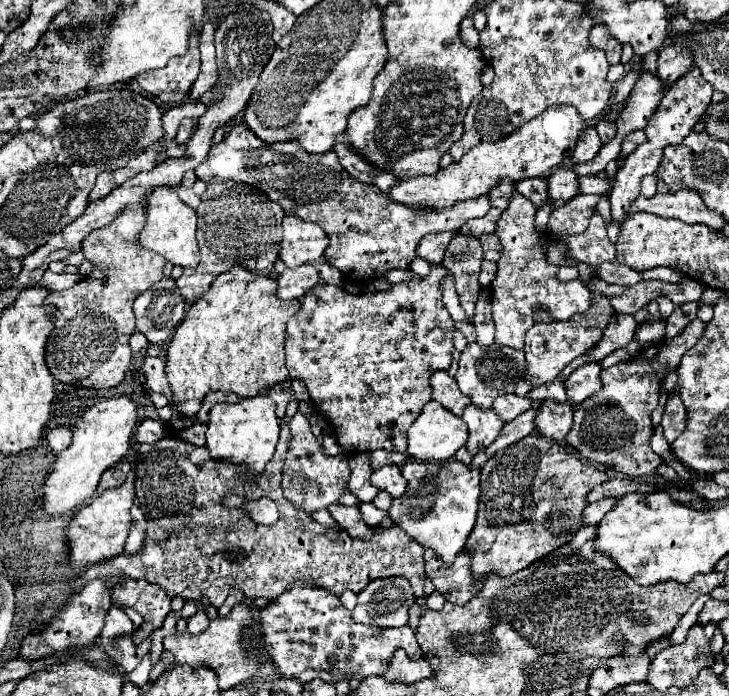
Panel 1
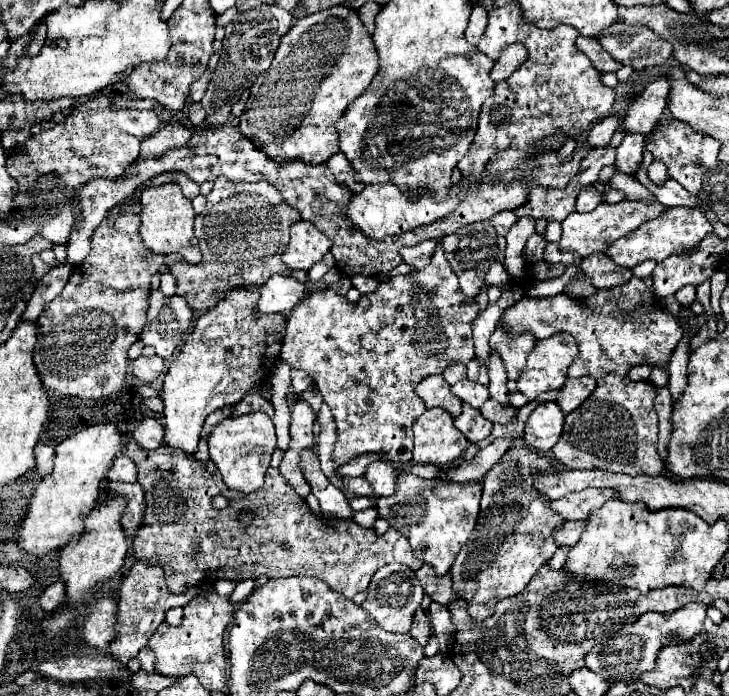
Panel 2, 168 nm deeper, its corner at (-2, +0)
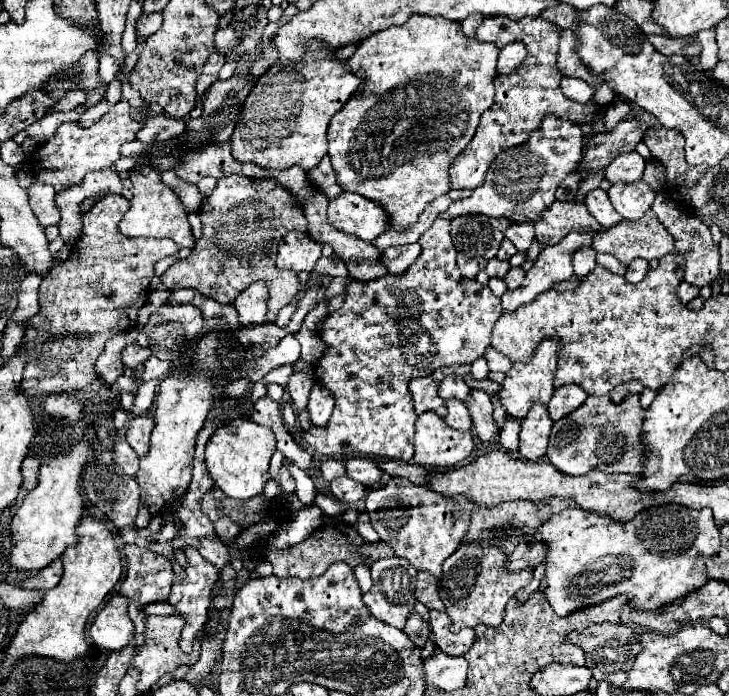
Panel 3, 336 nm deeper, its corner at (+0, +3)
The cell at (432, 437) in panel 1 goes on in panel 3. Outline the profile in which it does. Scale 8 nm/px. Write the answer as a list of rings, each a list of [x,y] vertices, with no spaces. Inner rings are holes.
[[[424,412],[416,420],[414,462],[426,468],[454,468],[470,456],[474,438],[470,432],[460,432],[446,426],[444,418],[434,412]]]

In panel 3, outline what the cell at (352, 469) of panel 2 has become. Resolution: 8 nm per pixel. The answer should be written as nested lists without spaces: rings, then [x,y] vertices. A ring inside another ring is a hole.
[[[330,458],[330,460],[324,460],[320,464],[320,476],[324,482],[330,482],[334,478],[340,478],[346,474],[346,466],[344,466],[344,460],[342,458]]]

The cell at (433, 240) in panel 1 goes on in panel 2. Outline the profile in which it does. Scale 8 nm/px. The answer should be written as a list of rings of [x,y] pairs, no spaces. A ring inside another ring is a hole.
[[[422,241],[420,245],[412,245],[412,247],[404,247],[400,249],[400,257],[404,259],[404,263],[408,263],[414,269],[424,269],[428,265],[428,261],[432,259],[436,241]]]

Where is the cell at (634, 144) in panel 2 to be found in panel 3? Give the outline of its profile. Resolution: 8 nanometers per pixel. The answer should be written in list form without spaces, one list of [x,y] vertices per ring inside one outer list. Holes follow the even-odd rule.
[[[624,152],[618,154],[608,166],[606,166],[606,180],[616,184],[616,182],[636,182],[642,178],[646,160],[636,152]]]

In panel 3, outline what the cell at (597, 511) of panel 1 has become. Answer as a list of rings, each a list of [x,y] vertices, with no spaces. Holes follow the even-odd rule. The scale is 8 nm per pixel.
[[[526,542],[518,544],[516,550],[508,558],[508,568],[510,570],[520,570],[522,566],[538,566],[548,552],[546,542]]]

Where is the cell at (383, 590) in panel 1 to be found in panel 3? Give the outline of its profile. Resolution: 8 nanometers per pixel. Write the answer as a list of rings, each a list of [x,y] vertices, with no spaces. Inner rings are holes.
[[[394,556],[394,558],[384,558],[384,560],[374,562],[370,572],[372,572],[374,586],[370,592],[364,594],[364,604],[370,608],[370,612],[378,620],[382,620],[394,628],[404,628],[404,622],[416,604],[416,596],[414,596],[416,570],[414,570],[414,566],[410,566],[410,562],[406,562],[404,558]]]

